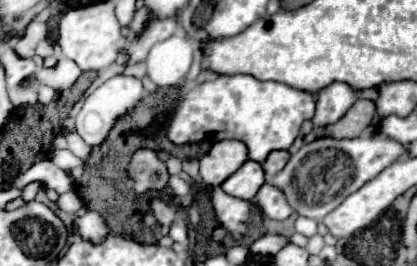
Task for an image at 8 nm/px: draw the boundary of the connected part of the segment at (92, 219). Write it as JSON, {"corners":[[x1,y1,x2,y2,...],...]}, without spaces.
{"corners":[[84,214,76,220,78,234,90,242,100,242,106,234,110,234,110,228,106,226,106,220,100,214]]}

